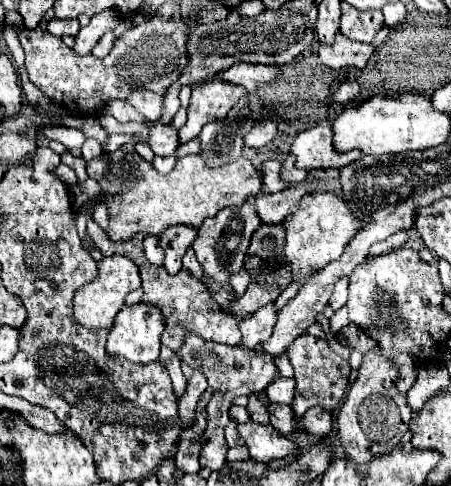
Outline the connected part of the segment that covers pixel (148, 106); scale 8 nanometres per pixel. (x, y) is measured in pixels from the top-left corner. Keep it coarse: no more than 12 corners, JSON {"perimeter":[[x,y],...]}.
{"perimeter":[[133,90],[127,100],[147,120],[163,116],[163,96]]}

